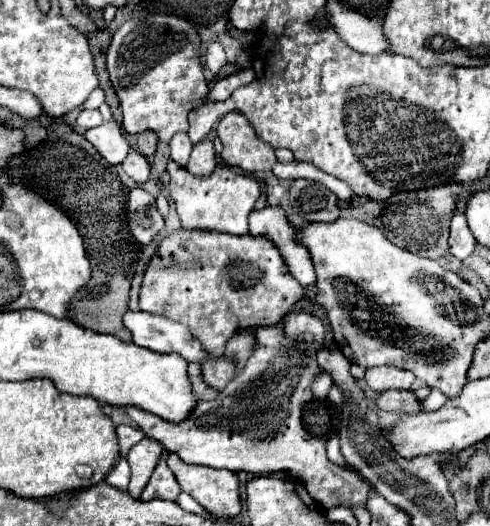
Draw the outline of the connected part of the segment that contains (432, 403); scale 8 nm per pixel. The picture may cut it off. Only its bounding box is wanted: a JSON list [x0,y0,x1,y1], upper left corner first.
[422,391,446,411]

